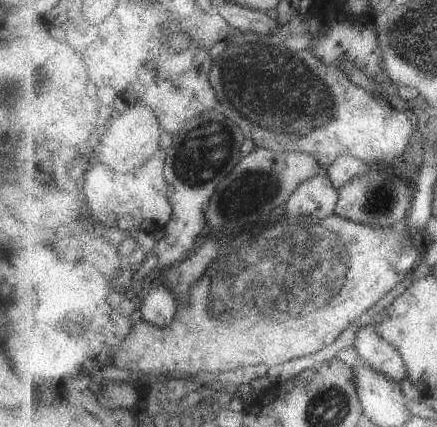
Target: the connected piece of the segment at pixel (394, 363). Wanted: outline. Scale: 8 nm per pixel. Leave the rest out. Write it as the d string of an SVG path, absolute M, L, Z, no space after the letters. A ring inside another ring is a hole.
M366 319L362 322L364 327L357 332L354 346L364 362L391 380L403 382L409 379L410 370L401 351L377 332L374 322Z

